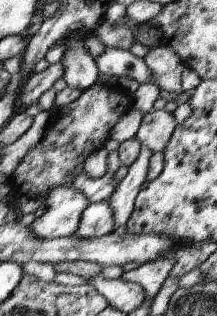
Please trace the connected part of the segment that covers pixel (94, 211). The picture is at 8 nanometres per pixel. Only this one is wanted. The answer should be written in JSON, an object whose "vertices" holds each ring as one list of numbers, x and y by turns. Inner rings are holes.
{"vertices":[[110,199,92,203,80,213,80,225,76,227,74,237,90,239,90,237,104,237,114,233,114,221,112,221,112,211,108,201]]}

